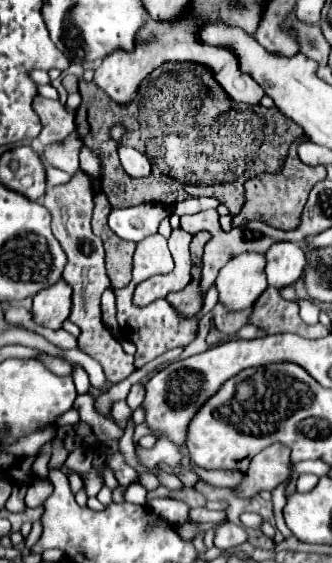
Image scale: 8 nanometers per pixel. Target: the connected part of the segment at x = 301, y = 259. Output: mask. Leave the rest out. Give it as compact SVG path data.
M274 243L266 253L268 285L284 289L294 285L306 267L306 255L296 243Z

